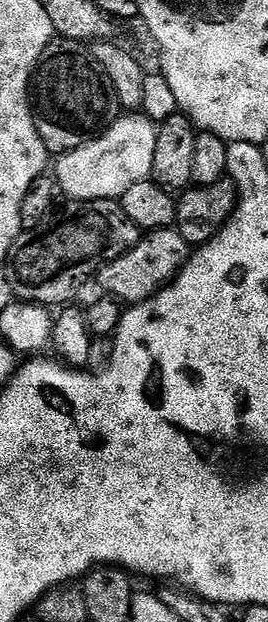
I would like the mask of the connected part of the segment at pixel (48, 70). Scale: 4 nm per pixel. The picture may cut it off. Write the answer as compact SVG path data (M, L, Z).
M55 39L51 41L50 45L42 52L42 59L38 62L37 69L34 70L34 76L32 78L32 108L34 110L34 122L38 128L38 134L40 139L44 143L47 154L61 155L63 153L71 153L76 151L80 147L84 147L90 141L95 141L100 135L104 135L108 130L114 126L115 121L120 116L120 106L116 99L116 91L112 87L112 79L108 79L108 75L100 67L100 63L96 63L93 52L85 44L77 41L64 41L61 39Z

